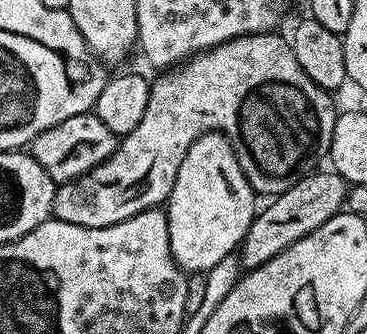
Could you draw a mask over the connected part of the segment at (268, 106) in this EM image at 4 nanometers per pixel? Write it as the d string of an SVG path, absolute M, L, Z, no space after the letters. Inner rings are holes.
M265 31L259 35L236 37L232 41L221 43L218 47L213 47L211 51L202 51L194 56L193 59L188 59L185 63L159 75L162 76L158 80L155 78L150 84L148 109L144 109L144 118L140 121L140 125L136 125L136 129L132 129L132 133L123 135L117 140L114 151L104 162L96 165L78 179L61 184L55 190L54 200L52 201L53 218L60 221L68 221L68 225L107 227L108 225L116 225L128 217L136 217L136 213L146 211L149 207L161 208L166 200L170 198L172 185L176 185L176 173L180 173L180 165L184 161L188 149L201 135L207 135L209 131L217 131L219 135L226 136L226 140L229 141L236 153L236 161L240 161L240 169L244 169L244 177L248 177L251 187L254 188L259 196L273 197L275 195L283 195L285 191L292 189L292 185L296 185L296 181L300 181L306 175L311 174L321 164L318 162L321 159L323 162L330 154L336 118L334 103L330 100L333 99L331 92L324 90L323 87L316 86L312 81L312 77L308 77L308 73L304 73L304 69L300 69L300 61L296 61L296 53L292 53L289 42L283 36L281 39L278 33Z

